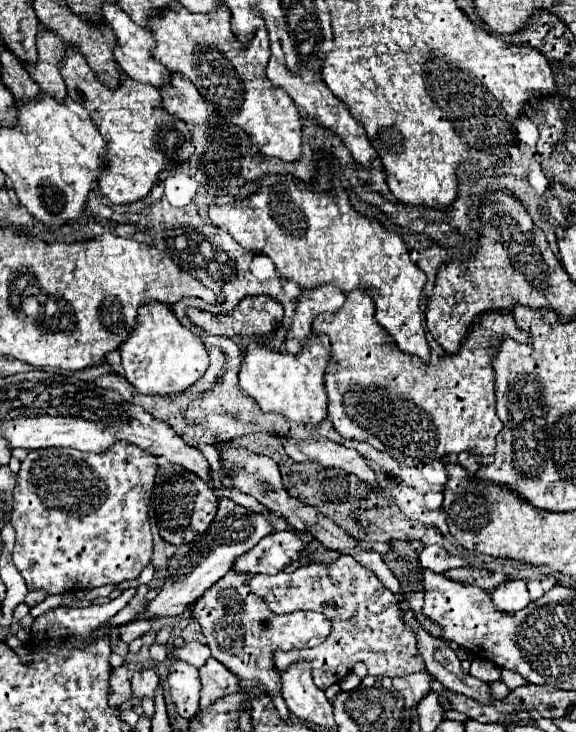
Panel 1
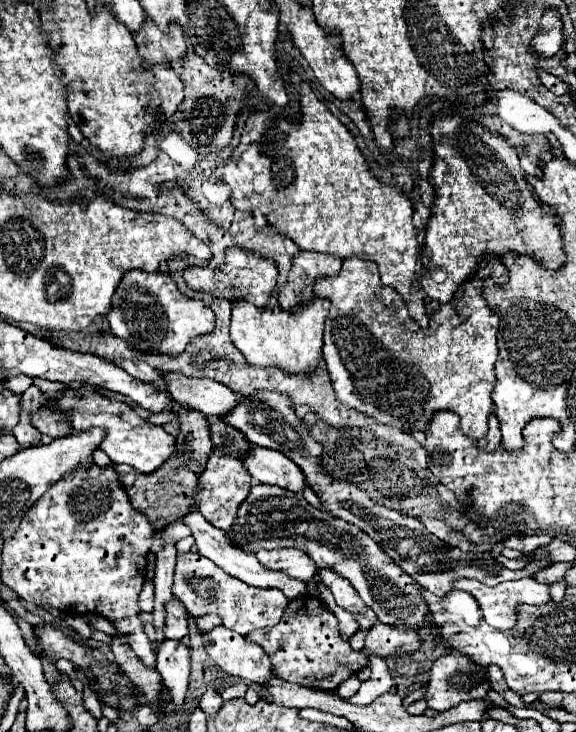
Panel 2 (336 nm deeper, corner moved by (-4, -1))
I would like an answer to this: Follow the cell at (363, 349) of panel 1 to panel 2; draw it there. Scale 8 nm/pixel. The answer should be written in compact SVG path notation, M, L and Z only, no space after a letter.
M346 257L344 263L342 263L340 273L336 277L320 277L320 281L316 281L316 285L314 285L314 293L318 297L328 297L332 301L330 313L328 313L328 321L326 321L326 331L324 331L324 361L328 365L328 371L330 371L332 385L334 385L338 401L350 405L356 411L362 411L362 413L374 417L380 423L386 423L386 425L392 425L392 427L400 427L404 431L412 431L412 429L426 431L432 413L436 413L436 411L456 411L456 415L460 415L460 421L462 421L462 431L470 439L484 437L488 433L488 415L494 411L494 403L492 403L490 393L492 393L494 381L496 381L494 363L496 363L496 357L498 357L498 345L496 345L498 315L488 307L488 303L486 303L486 299L482 295L482 279L472 279L476 277L479 277L477 272L473 273L470 279L466 279L460 285L460 289L454 293L450 303L438 305L438 309L432 313L433 317L430 319L428 331L420 329L420 325L416 325L416 321L412 321L412 317L408 315L404 299L400 299L398 293L392 287L384 287L382 285L380 275L378 275L378 267L376 267L374 261L366 261L366 259L360 259L360 257Z

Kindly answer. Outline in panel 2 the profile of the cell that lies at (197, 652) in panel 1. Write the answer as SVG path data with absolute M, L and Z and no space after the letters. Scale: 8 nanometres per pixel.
M208 689L202 699L200 699L200 709L206 713L206 715L216 715L220 709L222 709L222 697L218 691L214 689Z

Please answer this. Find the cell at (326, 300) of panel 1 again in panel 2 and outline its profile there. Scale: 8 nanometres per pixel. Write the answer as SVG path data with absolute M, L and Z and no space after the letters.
M300 251L292 261L292 269L284 289L280 289L278 293L278 303L286 311L296 309L300 301L308 301L314 295L312 287L318 277L334 277L340 273L340 267L340 257Z

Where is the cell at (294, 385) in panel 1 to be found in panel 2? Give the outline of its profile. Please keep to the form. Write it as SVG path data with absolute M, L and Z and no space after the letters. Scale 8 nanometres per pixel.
M312 297L308 305L294 311L282 311L280 307L256 307L244 299L232 305L230 339L244 353L254 367L280 367L284 373L312 373L322 359L322 333L328 315L330 301L326 297Z

